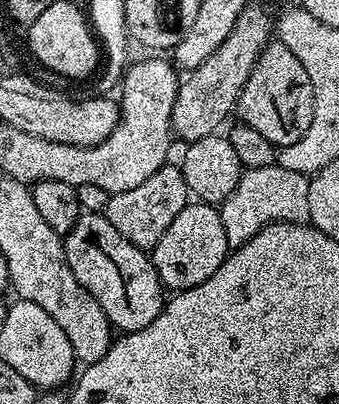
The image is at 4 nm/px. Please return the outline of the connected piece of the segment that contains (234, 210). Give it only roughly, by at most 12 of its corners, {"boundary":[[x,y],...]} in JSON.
{"boundary":[[244,170],[218,206],[229,247],[307,223],[307,174]]}

